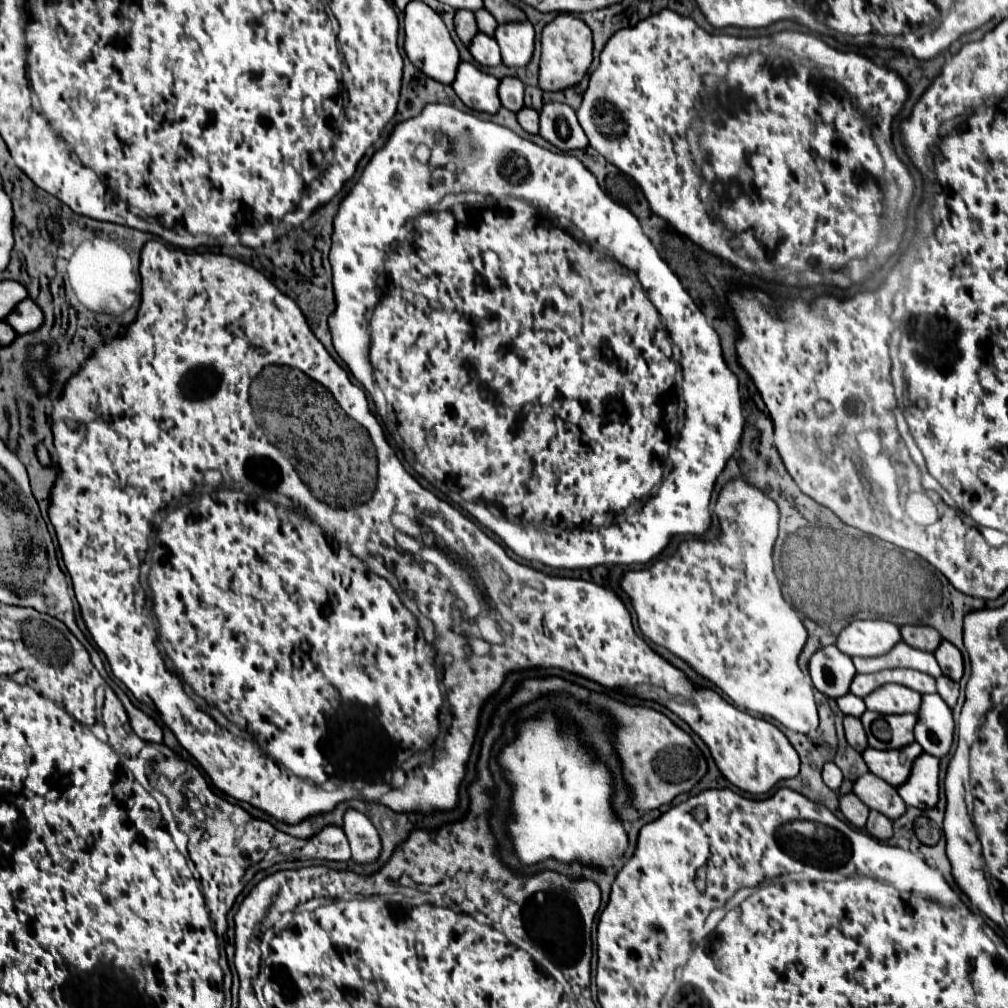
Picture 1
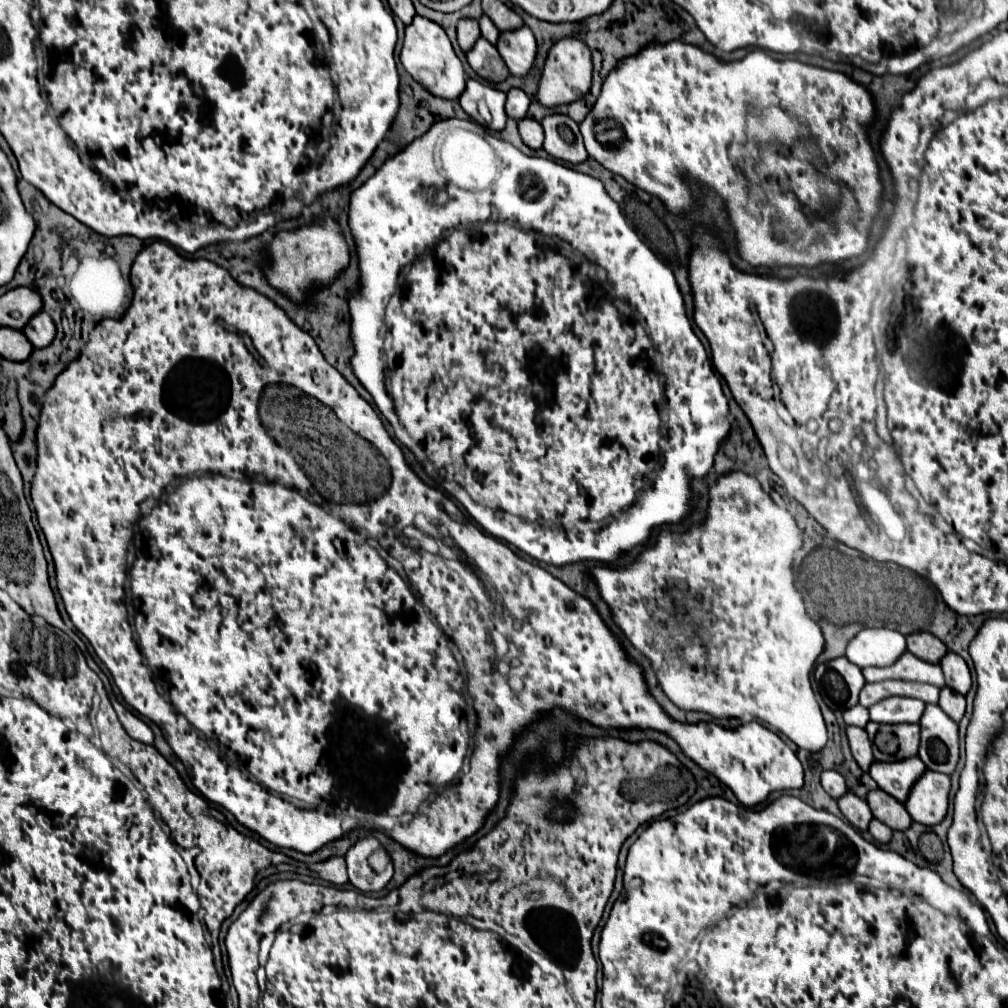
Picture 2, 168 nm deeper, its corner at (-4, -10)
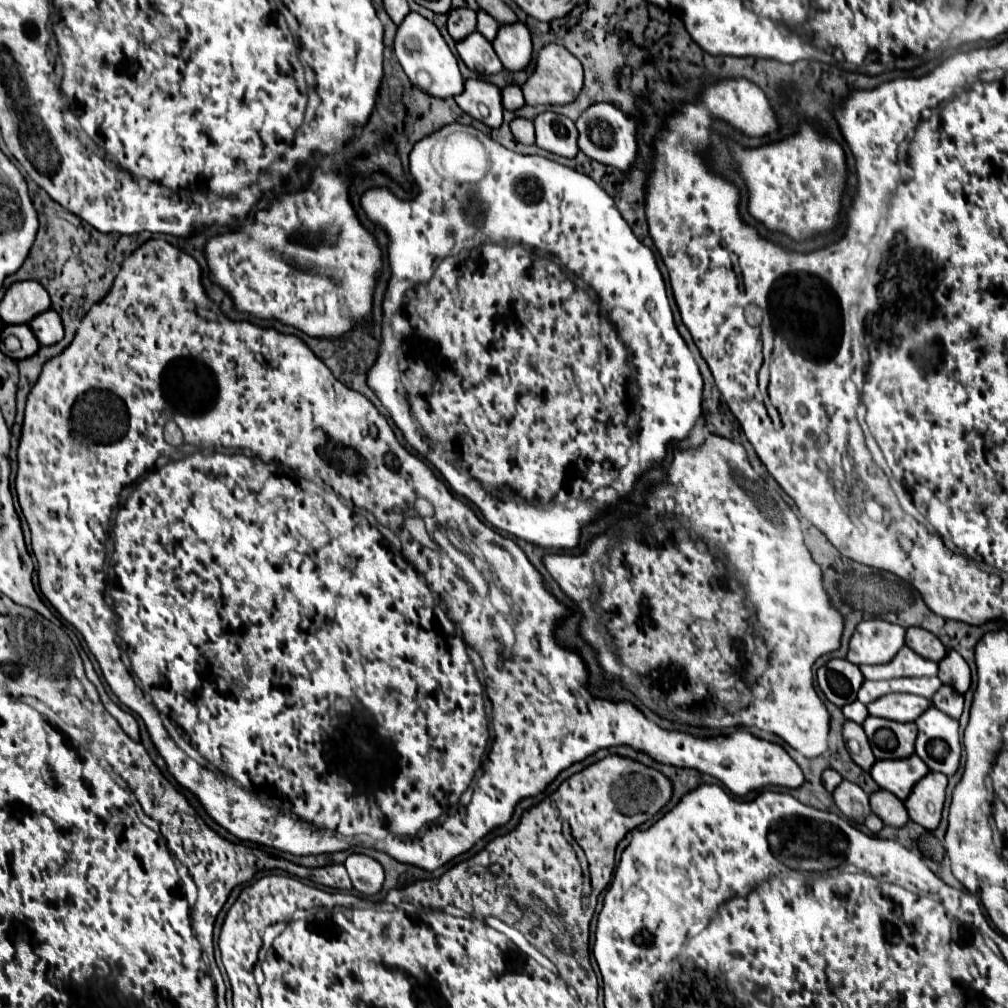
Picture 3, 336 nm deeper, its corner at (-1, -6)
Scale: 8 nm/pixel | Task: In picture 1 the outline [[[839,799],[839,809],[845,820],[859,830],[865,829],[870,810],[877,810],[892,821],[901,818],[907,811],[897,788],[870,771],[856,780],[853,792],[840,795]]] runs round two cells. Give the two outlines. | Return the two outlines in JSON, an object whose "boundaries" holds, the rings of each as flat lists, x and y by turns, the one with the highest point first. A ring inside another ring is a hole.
{"boundaries":[[[870,771,856,780,853,793,868,809,877,810,892,821,901,818,907,811,906,803,899,796,897,788,888,785]],[[853,792,840,795,839,799,839,809,844,814,847,823,855,827,855,829,864,830,870,813,868,806]]]}

